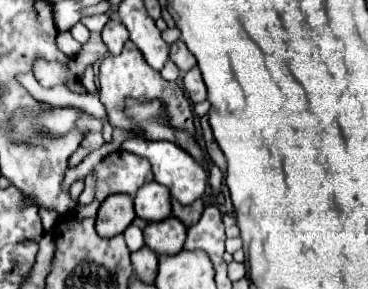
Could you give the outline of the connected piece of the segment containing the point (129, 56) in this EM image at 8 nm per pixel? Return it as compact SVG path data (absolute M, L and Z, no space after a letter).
M130 40L124 44L124 50L116 56L108 54L102 58L100 62L100 74L98 74L98 82L100 82L100 102L104 104L106 112L108 112L108 120L114 128L124 128L130 132L136 132L136 126L128 120L128 116L124 114L124 98L136 98L136 100L152 100L152 98L160 98L164 100L164 104L168 106L168 118L172 122L174 128L186 130L194 136L194 124L192 124L192 106L188 102L188 98L184 96L182 88L176 82L168 82L160 76L160 72L152 70L146 62L144 56L140 54L140 50L136 48L136 44L132 44Z

